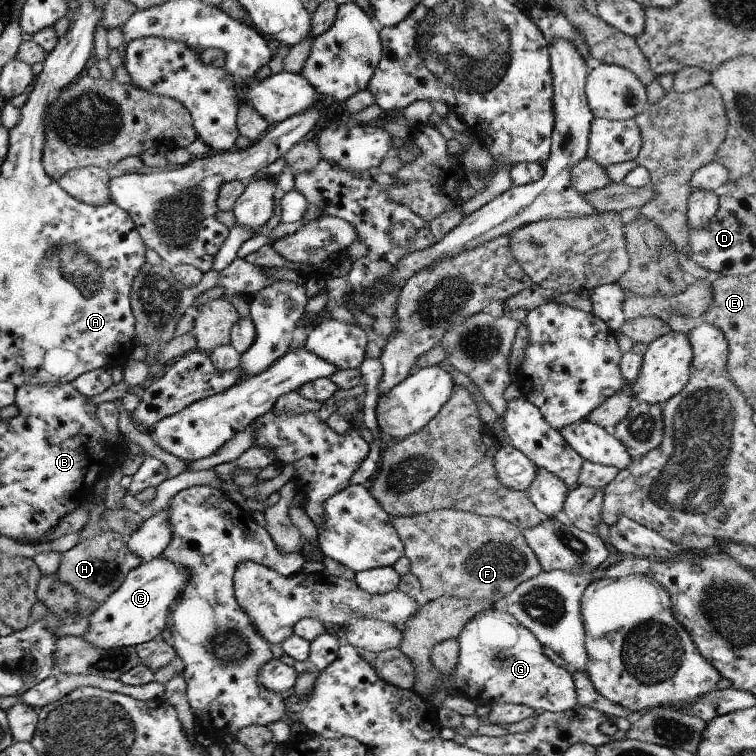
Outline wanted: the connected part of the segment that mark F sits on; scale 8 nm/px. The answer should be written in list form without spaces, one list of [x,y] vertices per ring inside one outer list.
[[[439,508],[413,516],[389,516],[389,522],[402,544],[404,557],[409,561],[410,573],[419,581],[420,598],[426,602],[448,595],[462,599],[490,600],[493,603],[507,596],[524,580],[533,578],[542,571],[520,528],[501,518],[453,508]]]

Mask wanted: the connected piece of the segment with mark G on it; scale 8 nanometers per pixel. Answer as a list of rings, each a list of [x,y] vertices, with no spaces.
[[[493,607],[475,614],[463,624],[456,638],[459,645],[457,662],[451,676],[441,676],[443,688],[431,692],[427,699],[437,709],[445,696],[462,695],[475,705],[493,703],[525,705],[535,712],[565,712],[577,705],[572,676],[563,667],[555,666],[543,654],[544,647],[528,628],[519,624],[507,611]]]

